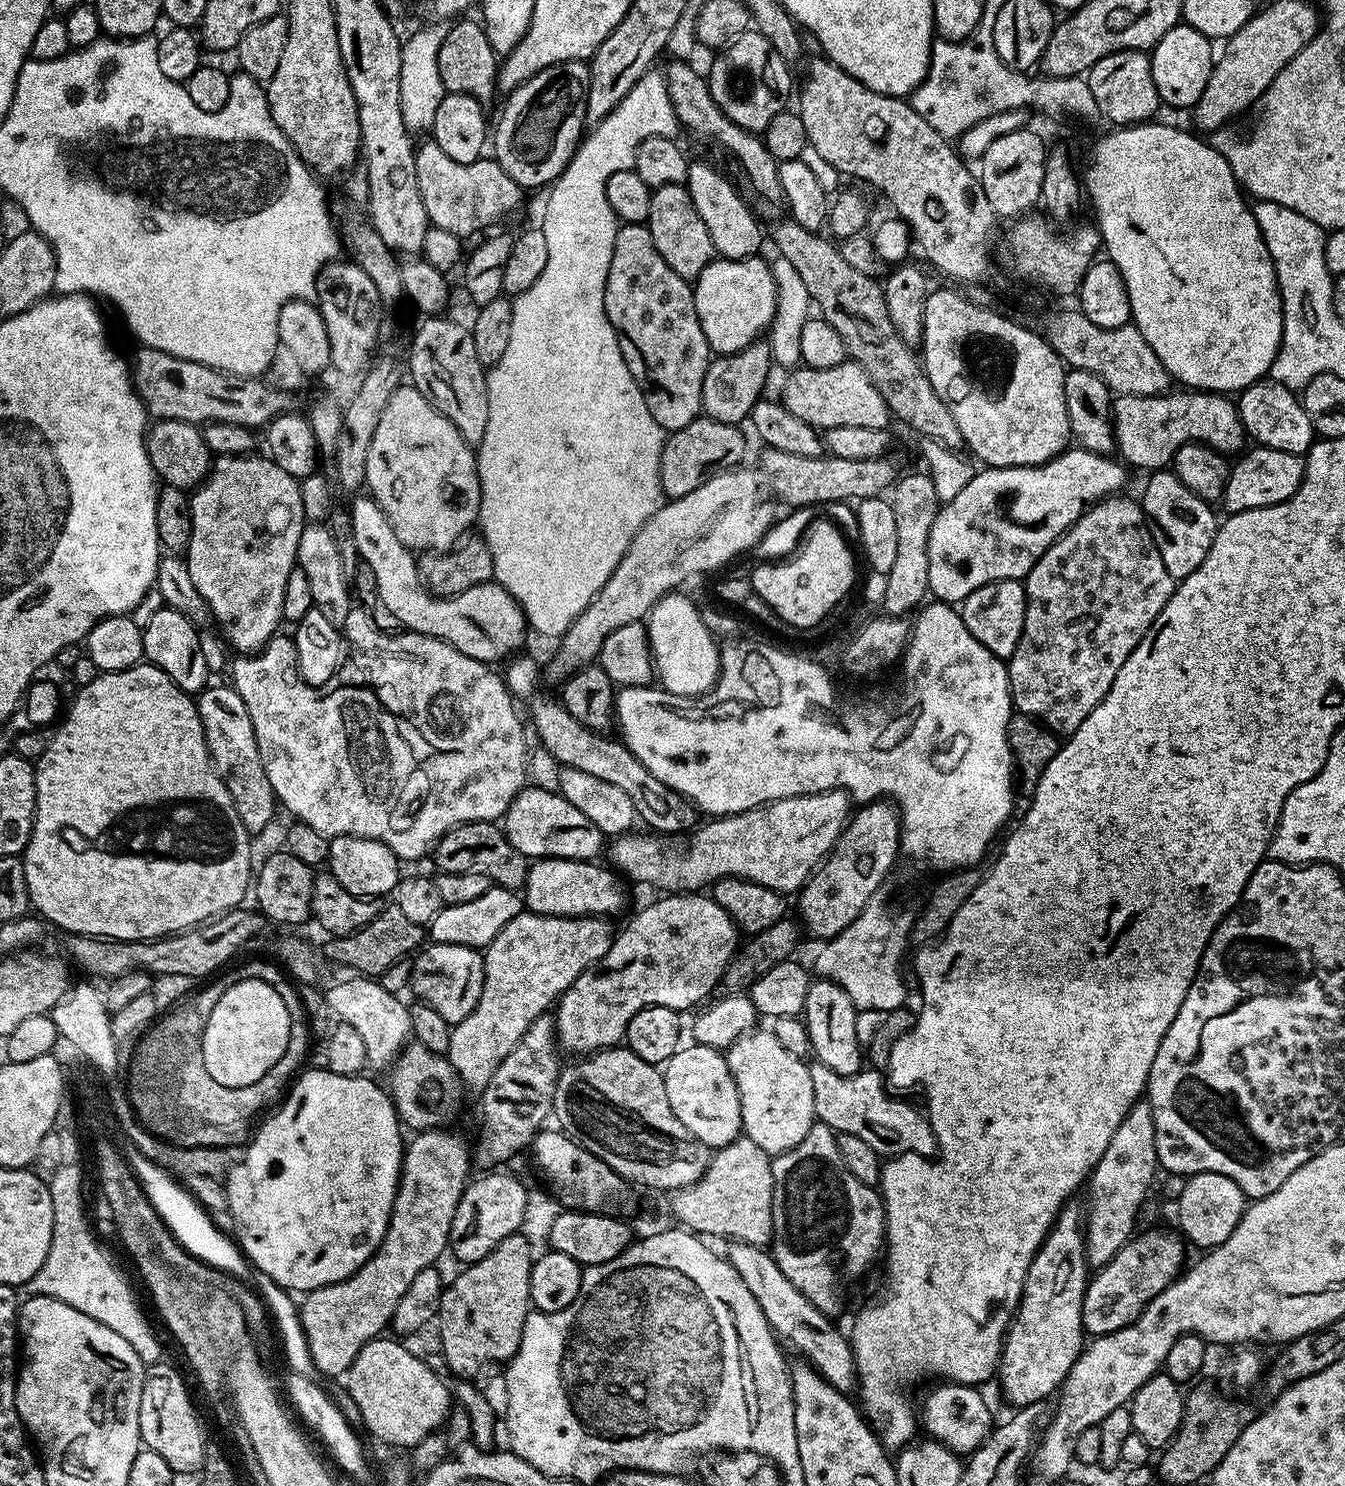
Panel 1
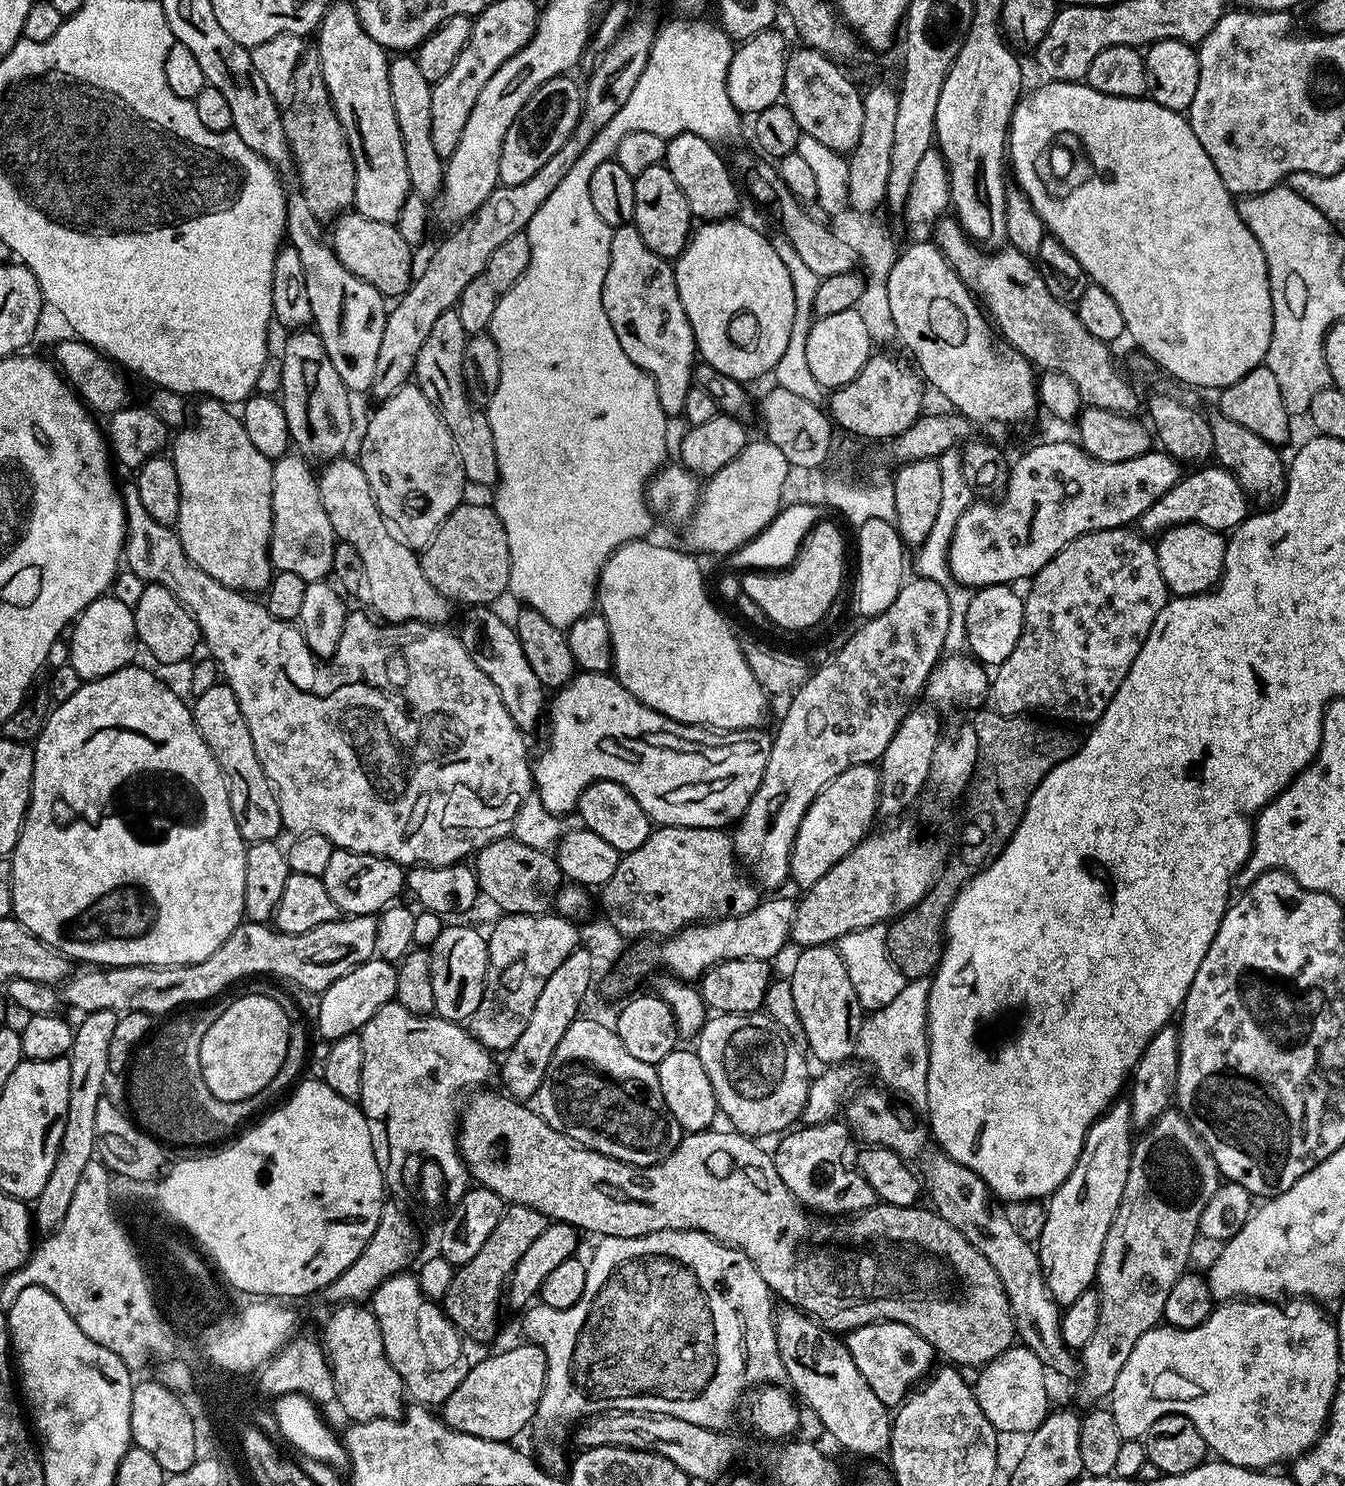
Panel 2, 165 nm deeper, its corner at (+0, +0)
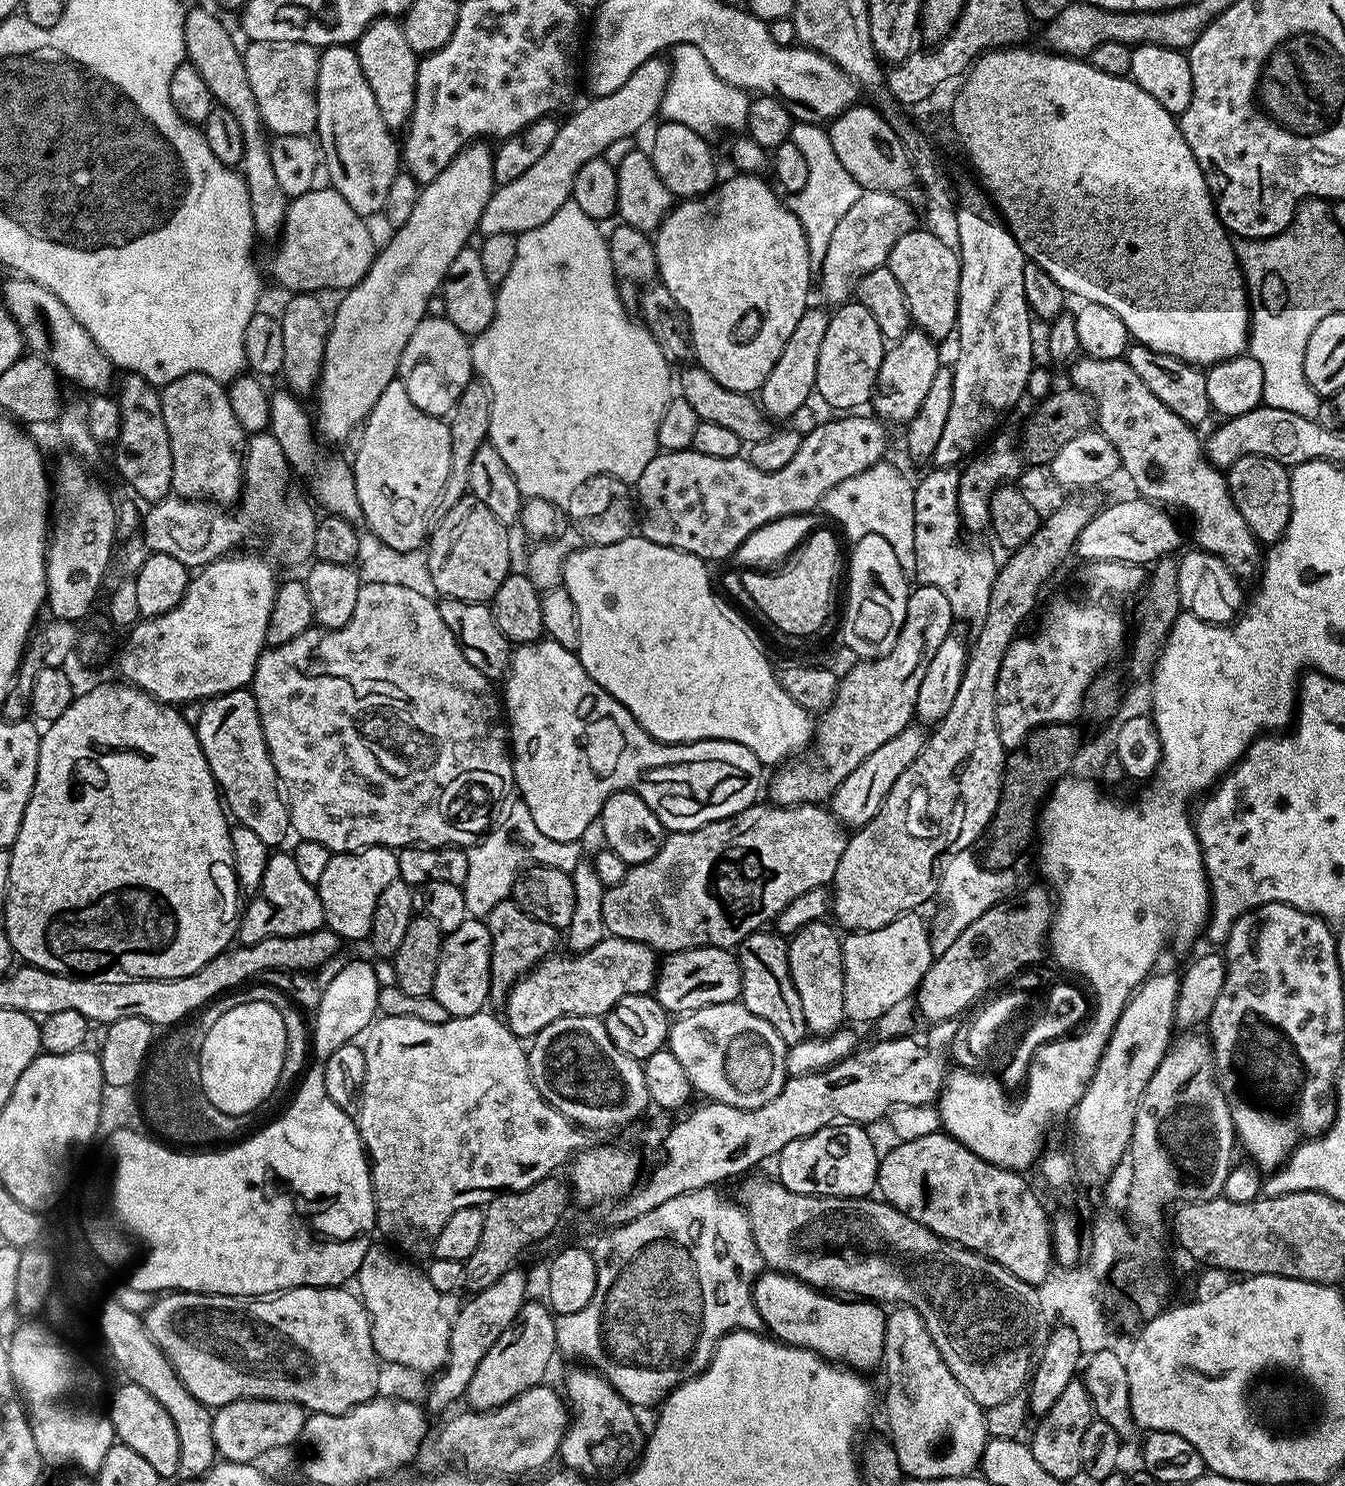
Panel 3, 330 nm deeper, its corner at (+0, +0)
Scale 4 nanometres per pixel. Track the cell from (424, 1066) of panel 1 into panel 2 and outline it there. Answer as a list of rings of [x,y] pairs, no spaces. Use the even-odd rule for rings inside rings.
[[[476,1090],[471,1093],[468,1105],[463,1105],[462,1111],[458,1116],[458,1151],[460,1157],[464,1159],[464,1164],[468,1168],[469,1177],[479,1187],[488,1188],[494,1194],[498,1194],[508,1204],[521,1204],[530,1206],[538,1210],[549,1221],[558,1224],[569,1224],[574,1229],[584,1232],[597,1232],[597,1237],[617,1236],[618,1238],[638,1238],[651,1232],[704,1232],[712,1236],[715,1240],[720,1240],[724,1244],[729,1244],[731,1248],[737,1248],[750,1262],[754,1262],[754,1270],[762,1274],[762,1282],[777,1297],[784,1299],[785,1305],[799,1308],[805,1316],[811,1316],[813,1320],[819,1322],[827,1331],[833,1334],[847,1334],[856,1328],[861,1328],[867,1324],[877,1324],[883,1320],[890,1322],[902,1322],[910,1326],[926,1342],[930,1342],[933,1353],[945,1356],[945,1361],[953,1365],[961,1366],[965,1364],[973,1370],[988,1364],[991,1360],[998,1358],[1008,1348],[1011,1348],[1017,1339],[1016,1323],[1012,1320],[1010,1302],[1006,1298],[1006,1290],[994,1274],[994,1266],[986,1262],[986,1258],[977,1248],[970,1246],[946,1218],[942,1218],[931,1207],[913,1206],[894,1206],[878,1202],[873,1208],[867,1208],[861,1212],[854,1212],[851,1216],[843,1218],[821,1218],[813,1214],[804,1205],[797,1202],[794,1194],[782,1182],[782,1178],[776,1169],[776,1161],[773,1153],[763,1148],[763,1143],[757,1142],[753,1137],[746,1136],[742,1132],[727,1130],[728,1132],[716,1132],[717,1130],[705,1130],[703,1132],[689,1132],[681,1139],[680,1144],[662,1162],[651,1164],[649,1168],[639,1168],[636,1164],[627,1164],[621,1160],[610,1158],[601,1152],[595,1152],[589,1148],[584,1148],[581,1144],[576,1144],[569,1136],[554,1130],[540,1117],[539,1111],[528,1109],[527,1103],[521,1102],[507,1094],[496,1092],[484,1092],[488,1090]]]

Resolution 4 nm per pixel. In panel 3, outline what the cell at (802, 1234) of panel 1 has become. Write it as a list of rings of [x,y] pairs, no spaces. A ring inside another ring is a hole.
[[[851,1122],[831,1124],[806,1138],[798,1138],[790,1142],[790,1146],[780,1151],[778,1163],[780,1163],[779,1184],[786,1186],[786,1190],[794,1190],[794,1194],[868,1198],[877,1191],[876,1175],[880,1169],[880,1158],[874,1154],[873,1143],[867,1137],[866,1127]]]

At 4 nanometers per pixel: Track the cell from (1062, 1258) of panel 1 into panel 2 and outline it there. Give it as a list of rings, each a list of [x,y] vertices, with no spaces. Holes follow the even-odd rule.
[[[1120,1098],[1090,1126],[1074,1170],[1047,1201],[1048,1213],[1040,1228],[1038,1251],[1046,1286],[1061,1306],[1074,1302],[1078,1294],[1093,1287],[1106,1230],[1110,1230],[1118,1202],[1122,1202],[1122,1190],[1126,1190],[1133,1143],[1132,1107],[1127,1099]]]

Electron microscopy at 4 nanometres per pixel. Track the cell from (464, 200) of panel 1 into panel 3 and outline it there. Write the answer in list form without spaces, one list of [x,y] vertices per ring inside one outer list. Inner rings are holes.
[[[390,16],[376,20],[360,35],[354,47],[362,66],[362,74],[366,74],[370,90],[374,90],[374,102],[378,102],[382,122],[386,122],[393,134],[399,133],[407,125],[414,110],[418,63],[416,52],[410,50],[410,45],[406,42],[401,21]]]

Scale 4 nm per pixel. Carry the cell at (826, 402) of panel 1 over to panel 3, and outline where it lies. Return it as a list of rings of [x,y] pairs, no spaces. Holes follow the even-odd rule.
[[[909,330],[901,340],[895,341],[885,351],[870,401],[871,411],[879,419],[889,425],[904,426],[914,418],[914,414],[918,414],[922,401],[930,391],[930,382],[934,382],[934,374],[938,374],[938,370],[942,367],[940,348],[941,345],[926,333]]]

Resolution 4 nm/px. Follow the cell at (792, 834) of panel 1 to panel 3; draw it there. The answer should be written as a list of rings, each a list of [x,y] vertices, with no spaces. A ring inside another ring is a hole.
[[[909,726],[902,729],[894,738],[890,738],[890,742],[886,742],[886,746],[878,746],[878,750],[874,750],[874,754],[870,754],[870,758],[866,758],[866,762],[862,762],[862,766],[858,766],[858,770],[850,773],[836,787],[830,797],[832,815],[849,829],[855,830],[864,827],[866,822],[870,822],[870,818],[874,818],[874,814],[878,814],[886,794],[890,794],[890,786],[894,786],[894,782],[898,782],[902,770],[906,770],[906,766],[910,766],[910,762],[914,762],[914,758],[918,758],[918,754],[922,754],[925,739],[926,732],[923,727]]]

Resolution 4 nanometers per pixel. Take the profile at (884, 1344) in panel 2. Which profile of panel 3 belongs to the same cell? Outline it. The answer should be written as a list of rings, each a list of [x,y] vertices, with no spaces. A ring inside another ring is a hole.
[[[771,1270],[761,1271],[752,1284],[752,1301],[760,1315],[761,1325],[781,1344],[817,1352],[824,1359],[853,1370],[881,1367],[886,1338],[886,1312],[879,1303],[869,1302],[863,1298],[841,1298],[839,1295],[812,1288],[798,1278],[787,1276],[785,1272]]]

